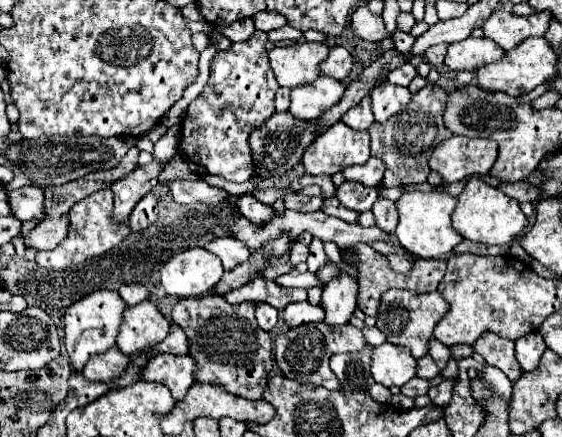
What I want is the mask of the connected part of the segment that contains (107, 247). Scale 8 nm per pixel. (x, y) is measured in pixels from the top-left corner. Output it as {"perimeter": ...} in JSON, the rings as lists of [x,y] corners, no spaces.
{"perimeter":[[[97,191],[83,199],[81,203],[73,205],[71,215],[71,229],[67,239],[53,251],[39,251],[37,253],[37,263],[47,269],[67,269],[73,265],[79,265],[87,259],[93,259],[97,255],[103,255],[111,251],[121,239],[129,235],[129,225],[115,225],[111,221],[111,211],[113,211],[113,191]]]}

